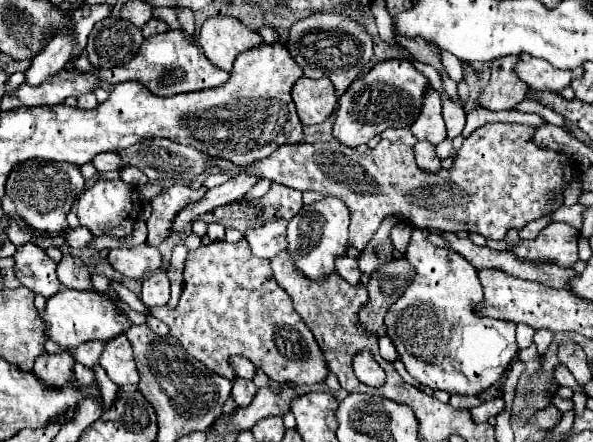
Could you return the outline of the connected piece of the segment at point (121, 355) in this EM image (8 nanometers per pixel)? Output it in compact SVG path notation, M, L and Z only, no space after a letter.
M125 334L105 342L105 348L101 354L101 366L117 386L137 386L139 382L133 350Z

